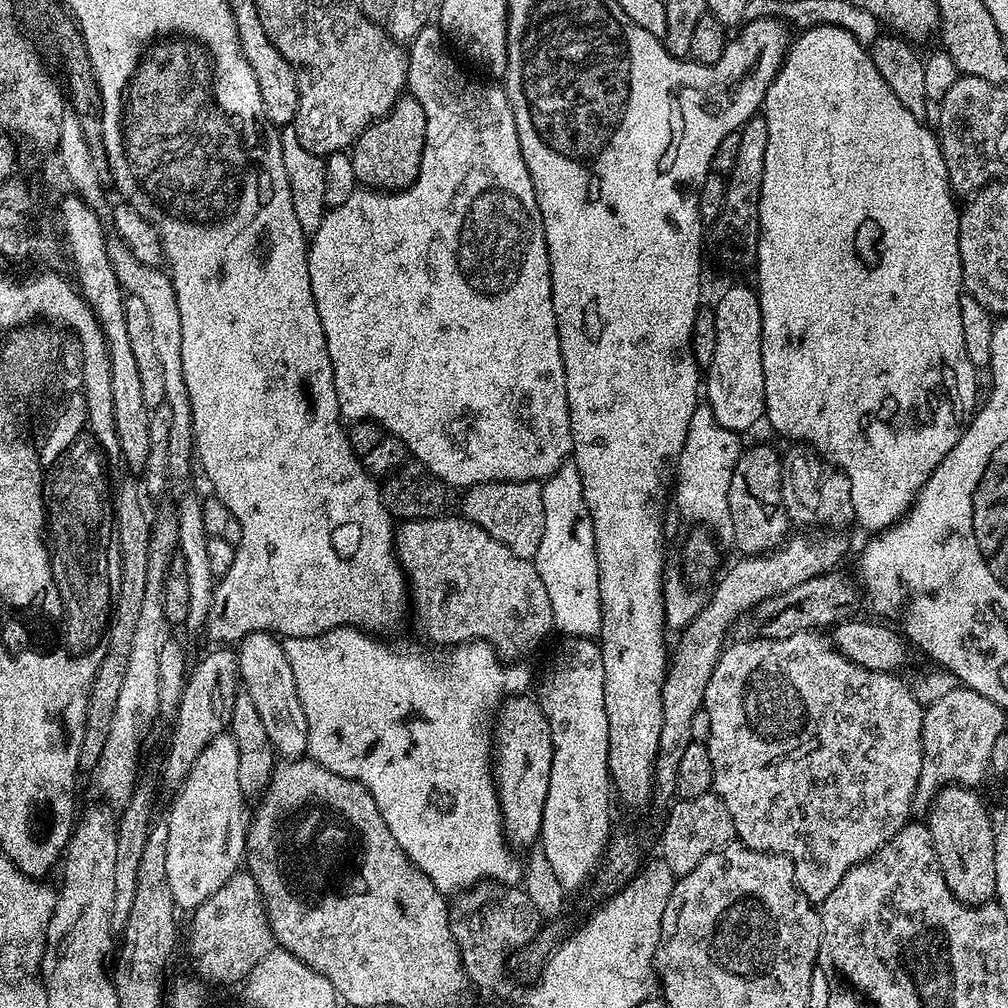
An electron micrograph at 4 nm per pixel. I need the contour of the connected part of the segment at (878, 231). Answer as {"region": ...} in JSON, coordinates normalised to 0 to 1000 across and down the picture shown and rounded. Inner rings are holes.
{"region":[[[813,24],[810,28],[800,28],[793,33],[794,37],[787,39],[782,46],[782,52],[778,56],[778,61],[774,66],[774,71],[764,81],[764,89],[760,89],[756,114],[760,121],[760,169],[756,177],[756,192],[754,193],[754,238],[750,241],[750,256],[748,267],[750,266],[749,289],[754,296],[754,307],[756,308],[756,363],[758,364],[758,411],[760,421],[763,421],[770,429],[779,429],[783,433],[783,438],[801,440],[810,445],[821,459],[839,470],[843,474],[845,483],[845,501],[847,502],[847,516],[851,521],[861,527],[861,530],[872,530],[878,524],[893,519],[898,512],[905,506],[909,499],[909,492],[913,489],[913,484],[919,482],[923,470],[950,442],[950,435],[954,435],[956,426],[959,425],[961,417],[966,412],[970,383],[968,383],[968,373],[970,366],[964,362],[962,355],[958,355],[958,339],[954,339],[954,308],[952,307],[952,296],[956,285],[954,276],[954,260],[952,259],[952,249],[950,248],[950,232],[952,231],[952,211],[950,209],[949,195],[944,189],[944,184],[940,181],[940,170],[938,161],[935,157],[933,140],[930,132],[925,131],[875,81],[875,73],[871,73],[871,65],[867,65],[862,49],[856,44],[852,44],[846,36],[839,30]]]}

